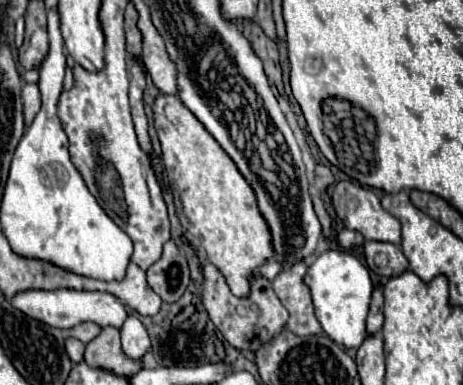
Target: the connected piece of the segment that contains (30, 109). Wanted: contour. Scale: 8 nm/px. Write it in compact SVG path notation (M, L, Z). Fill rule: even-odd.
M24 84L22 100L24 100L24 122L28 126L40 110L40 90L38 90L38 86L36 84Z

